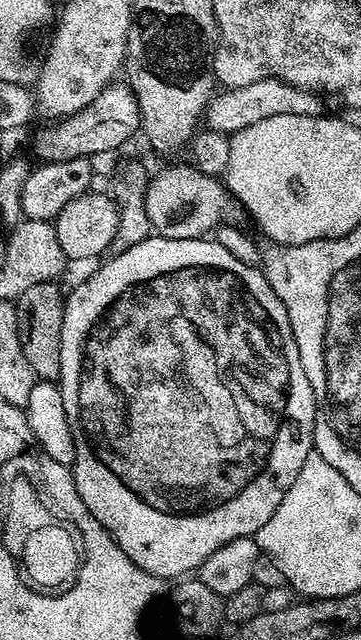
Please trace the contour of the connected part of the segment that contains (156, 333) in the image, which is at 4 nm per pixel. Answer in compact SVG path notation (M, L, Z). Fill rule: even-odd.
M149 237L107 261L109 263L102 264L85 283L68 291L64 304L62 369L58 382L76 446L76 459L71 465L73 481L86 509L108 530L134 565L158 578L176 581L195 572L206 557L210 557L214 549L226 545L226 541L255 536L256 531L274 517L274 509L282 505L286 489L294 485L294 477L298 477L302 465L306 465L306 457L313 454L316 398L310 381L306 381L302 357L298 357L298 345L290 329L290 317L286 317L286 305L278 301L259 266L243 264L208 237Z

